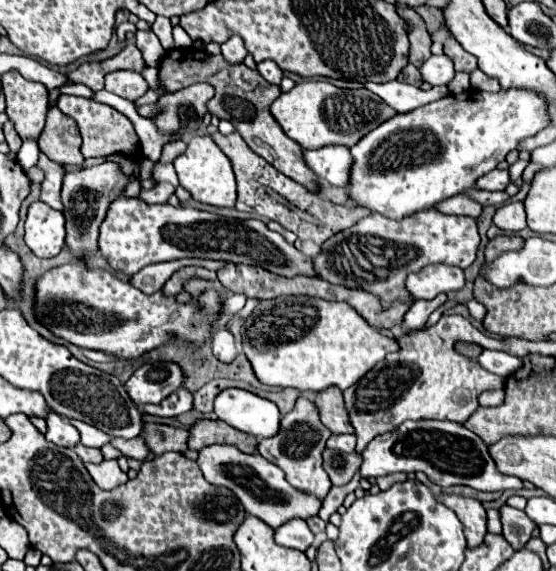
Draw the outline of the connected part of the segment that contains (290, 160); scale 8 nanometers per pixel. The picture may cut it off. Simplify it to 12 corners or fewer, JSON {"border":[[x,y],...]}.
{"border":[[189,48],[167,52],[173,92],[209,82],[233,122],[275,170],[319,192],[303,150],[269,112],[281,94],[257,70]]}

